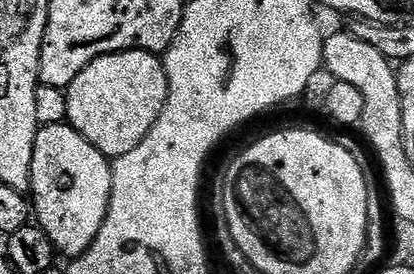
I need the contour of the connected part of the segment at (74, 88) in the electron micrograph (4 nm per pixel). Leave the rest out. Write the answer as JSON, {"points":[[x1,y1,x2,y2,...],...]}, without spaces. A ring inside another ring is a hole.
{"points":[[142,49,108,53,105,57,96,57,69,84,65,94,67,121,104,157,116,159,127,155,127,151,135,151,135,147,147,139,147,131,155,127,155,119,159,119,168,94,165,63,158,54]]}

